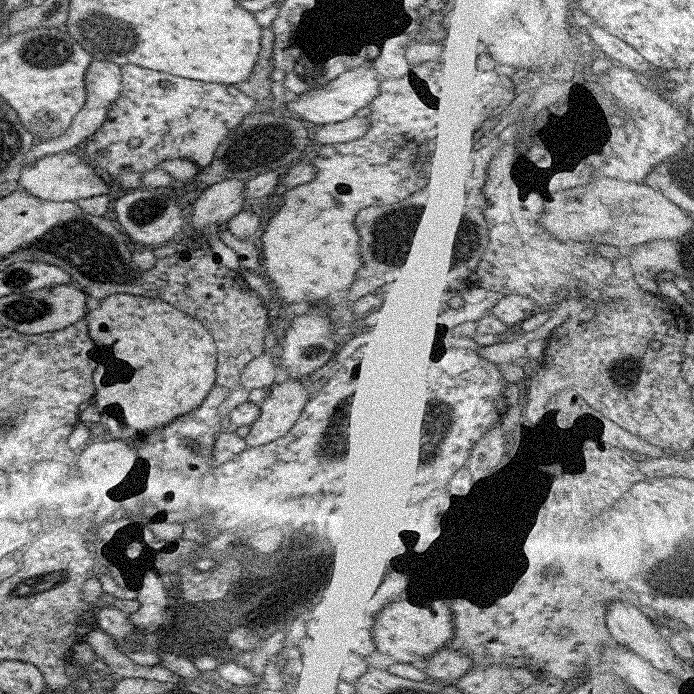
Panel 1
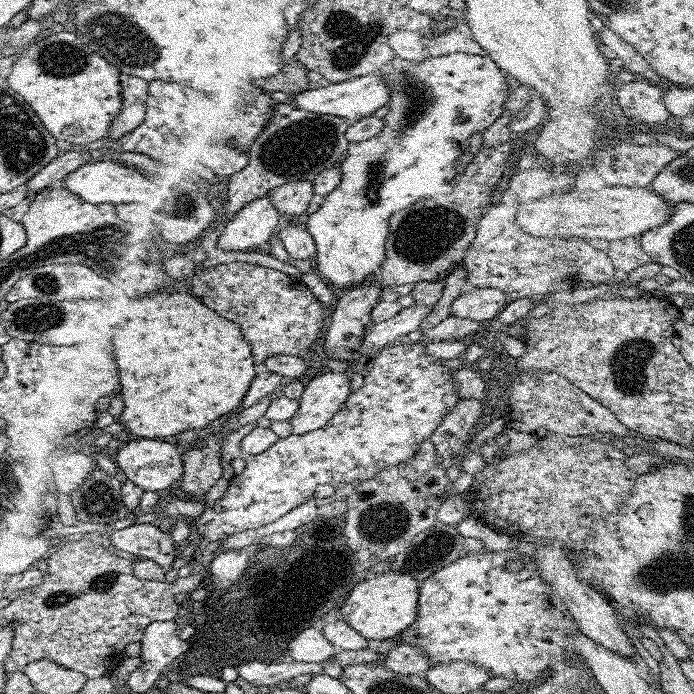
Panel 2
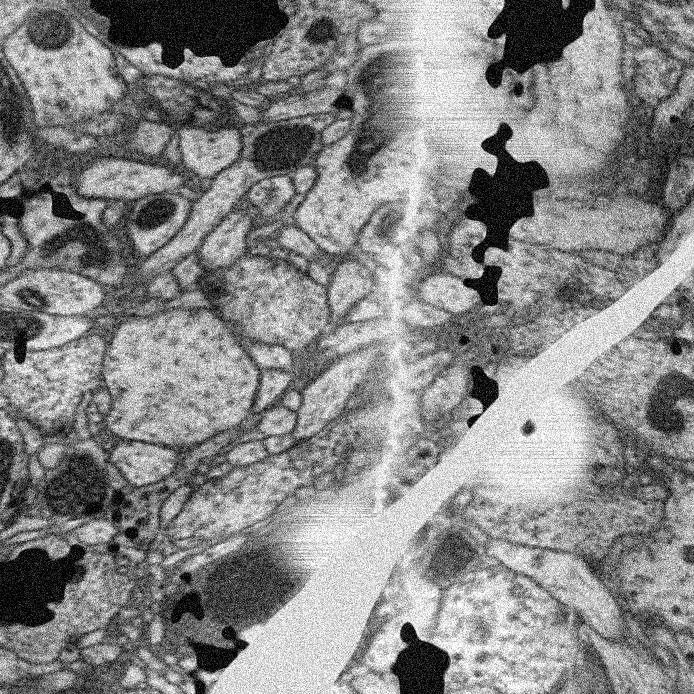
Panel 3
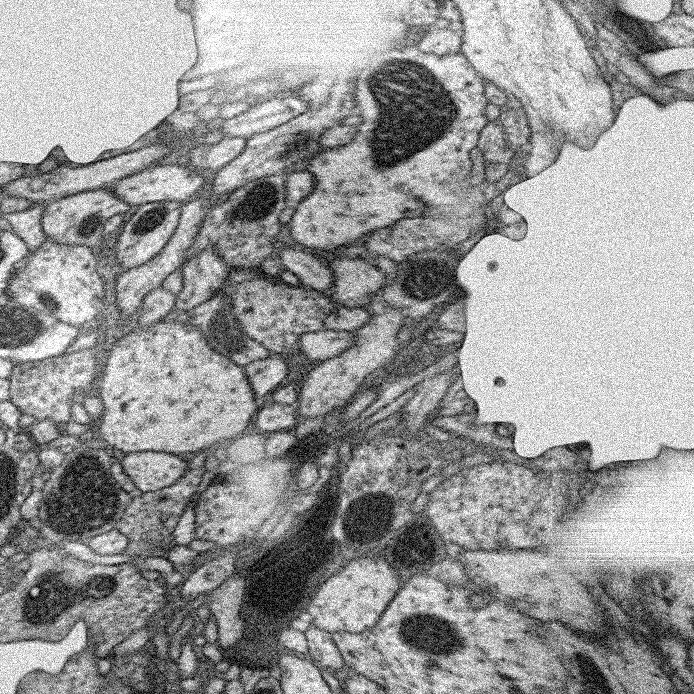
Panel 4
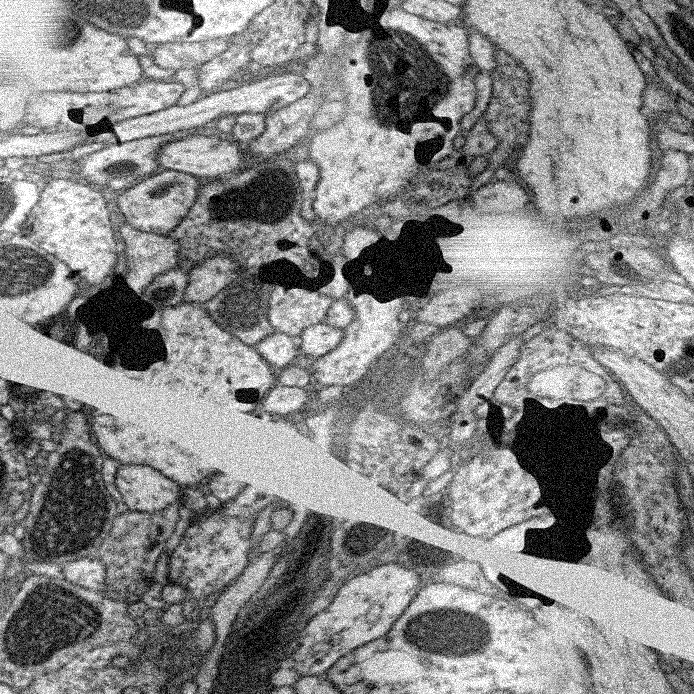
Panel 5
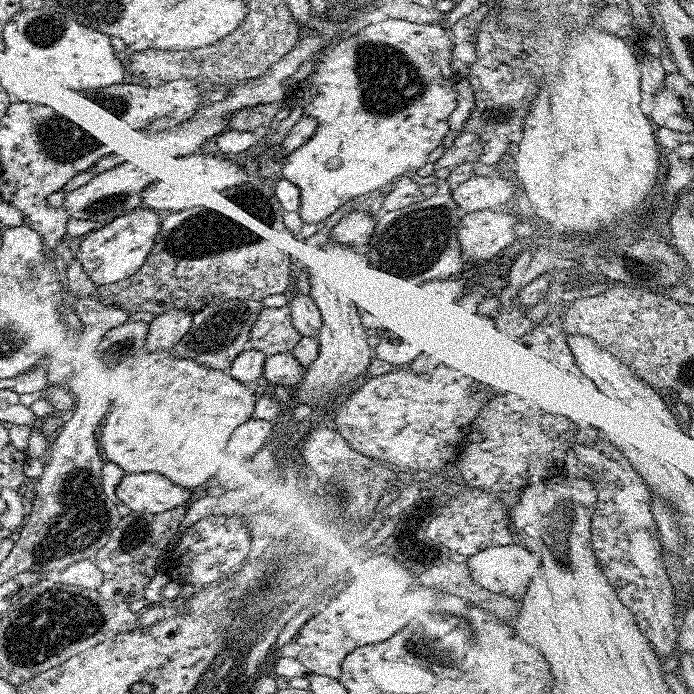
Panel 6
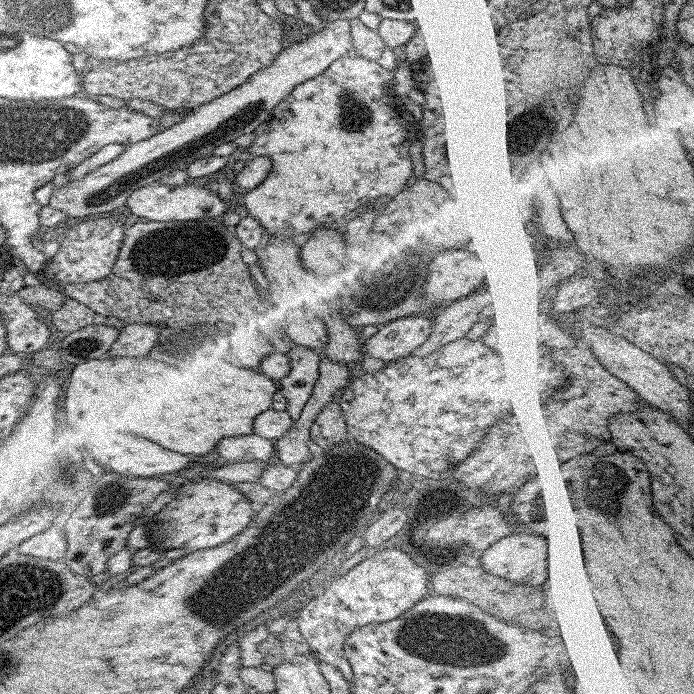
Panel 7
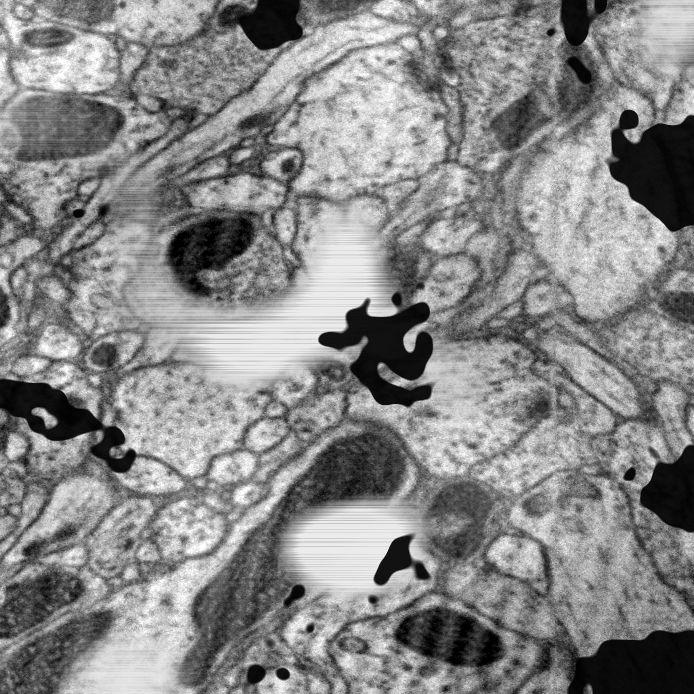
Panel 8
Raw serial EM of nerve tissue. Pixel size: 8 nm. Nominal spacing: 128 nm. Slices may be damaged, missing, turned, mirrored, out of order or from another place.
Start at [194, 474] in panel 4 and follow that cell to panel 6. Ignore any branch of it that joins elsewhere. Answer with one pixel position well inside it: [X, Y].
[129, 559]

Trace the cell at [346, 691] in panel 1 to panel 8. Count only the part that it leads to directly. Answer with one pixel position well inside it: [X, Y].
[282, 692]

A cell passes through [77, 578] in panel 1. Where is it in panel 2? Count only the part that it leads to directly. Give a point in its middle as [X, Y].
[90, 607]

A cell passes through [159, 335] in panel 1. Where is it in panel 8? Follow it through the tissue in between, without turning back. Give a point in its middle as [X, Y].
[182, 414]

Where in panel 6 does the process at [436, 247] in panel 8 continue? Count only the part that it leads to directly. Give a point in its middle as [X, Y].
[479, 193]

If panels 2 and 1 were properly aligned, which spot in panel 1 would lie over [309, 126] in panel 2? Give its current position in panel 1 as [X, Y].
[266, 126]

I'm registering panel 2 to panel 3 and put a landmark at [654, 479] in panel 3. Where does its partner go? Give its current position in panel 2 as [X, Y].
[633, 454]

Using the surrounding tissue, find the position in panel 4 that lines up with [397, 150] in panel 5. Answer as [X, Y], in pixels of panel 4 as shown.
[399, 175]

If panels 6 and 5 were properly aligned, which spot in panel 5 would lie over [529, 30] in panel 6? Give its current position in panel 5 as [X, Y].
[538, 31]

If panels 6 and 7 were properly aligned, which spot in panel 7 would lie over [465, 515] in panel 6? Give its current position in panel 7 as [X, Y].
[471, 512]

